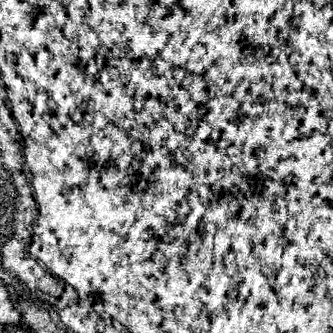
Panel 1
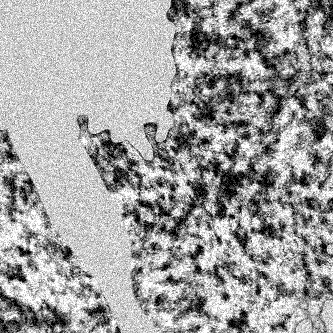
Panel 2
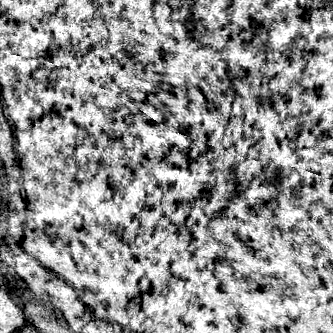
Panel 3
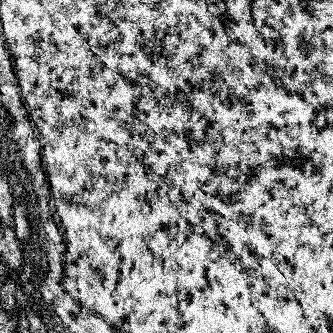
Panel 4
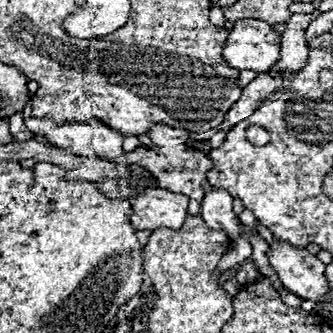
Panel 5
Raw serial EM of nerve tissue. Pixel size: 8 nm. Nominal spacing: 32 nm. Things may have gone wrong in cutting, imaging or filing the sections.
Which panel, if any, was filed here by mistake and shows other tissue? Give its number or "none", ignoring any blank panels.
5

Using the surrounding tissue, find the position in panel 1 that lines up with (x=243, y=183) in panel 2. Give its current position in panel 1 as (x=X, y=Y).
(x=266, y=183)

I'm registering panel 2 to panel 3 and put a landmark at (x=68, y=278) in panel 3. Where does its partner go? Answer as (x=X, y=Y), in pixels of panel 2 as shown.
(x=23, y=302)

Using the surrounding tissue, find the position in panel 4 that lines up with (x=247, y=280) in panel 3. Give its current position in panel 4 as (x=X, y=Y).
(x=276, y=294)

